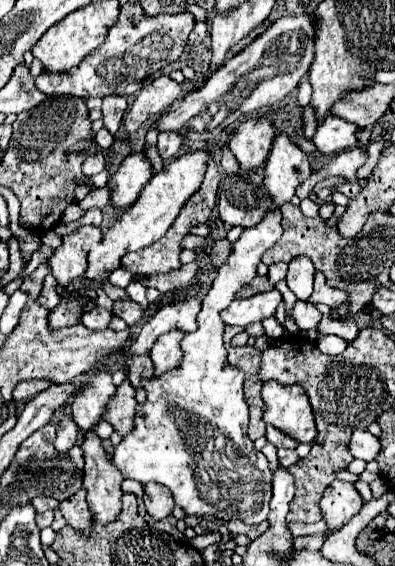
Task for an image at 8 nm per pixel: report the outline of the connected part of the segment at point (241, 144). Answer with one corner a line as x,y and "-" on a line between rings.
254,118
244,122
228,142
230,152
240,162
240,168
246,172
258,170
270,152
274,140
274,128
268,118

